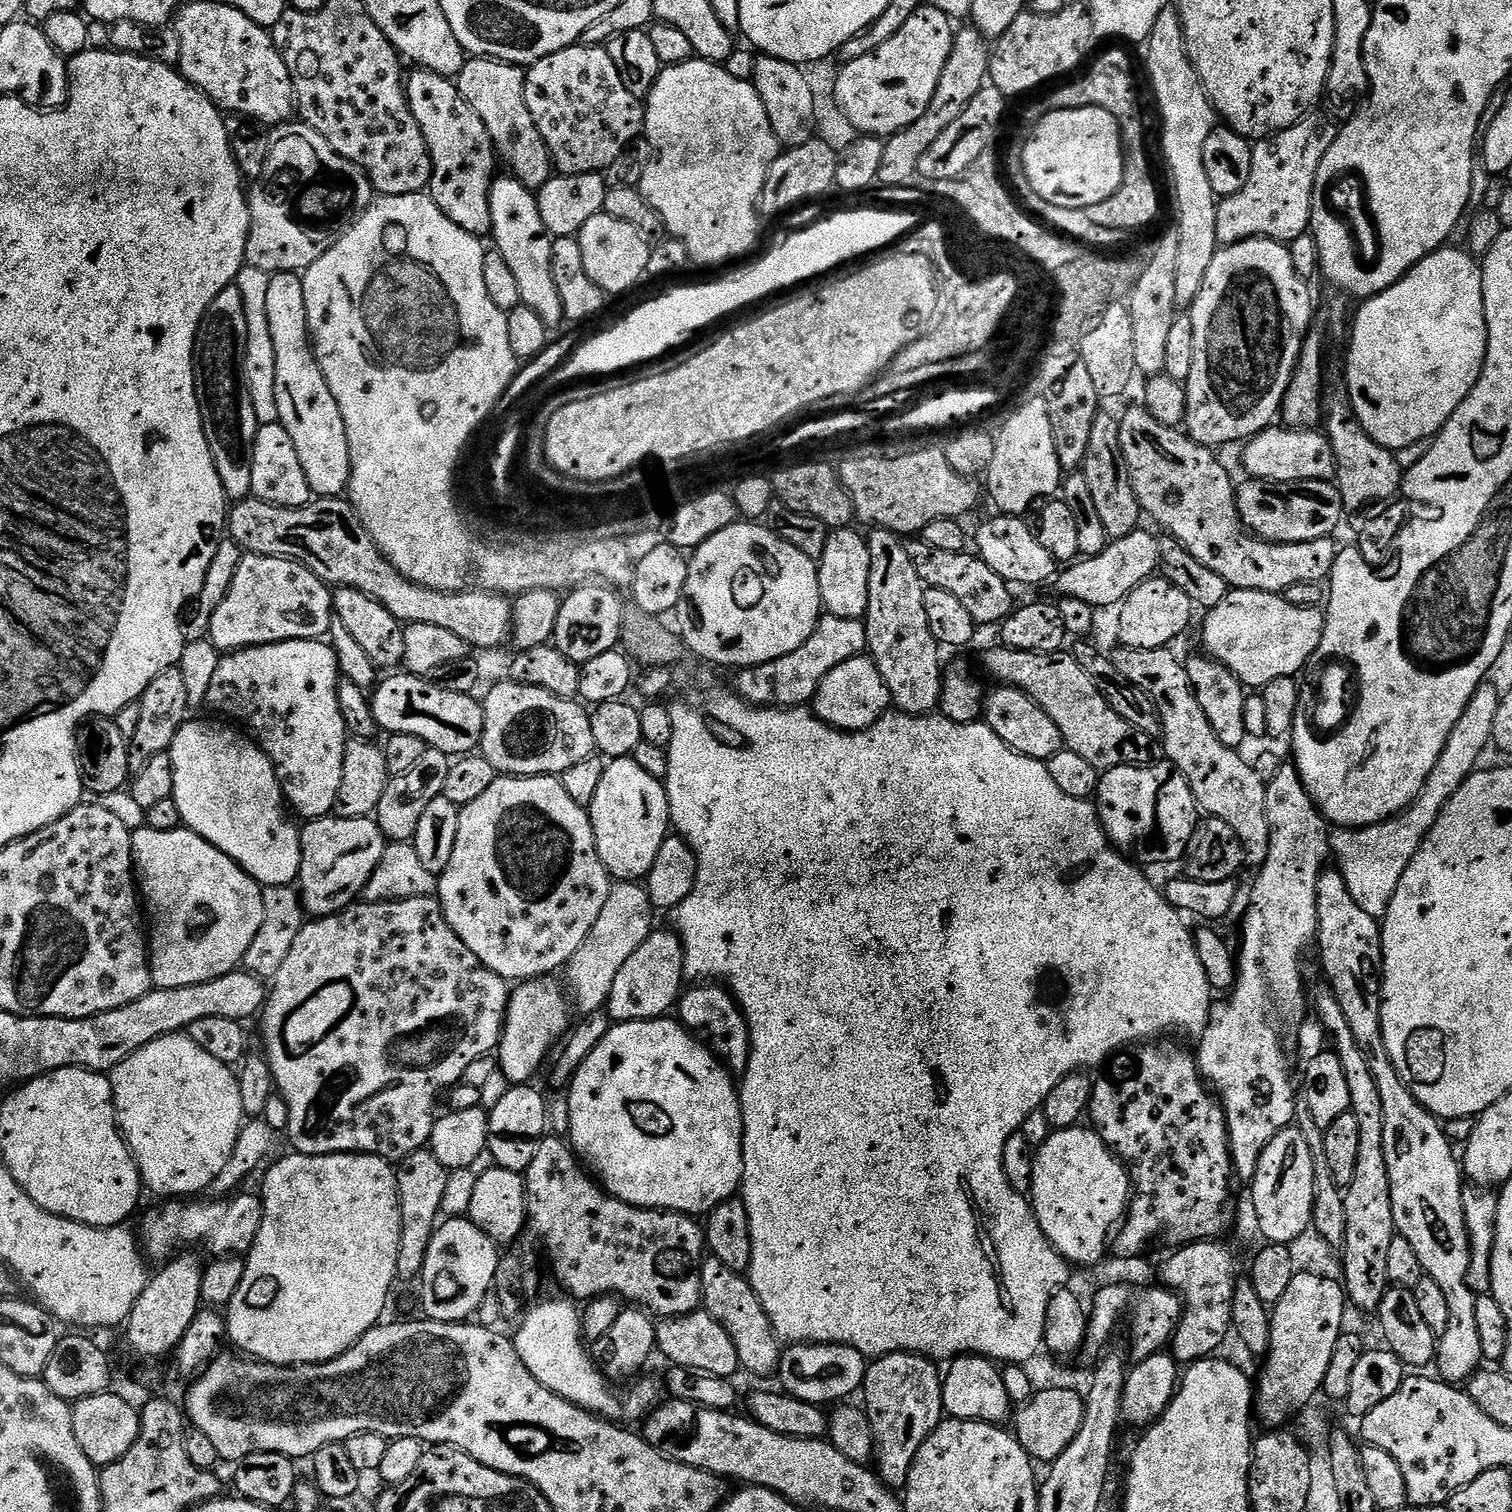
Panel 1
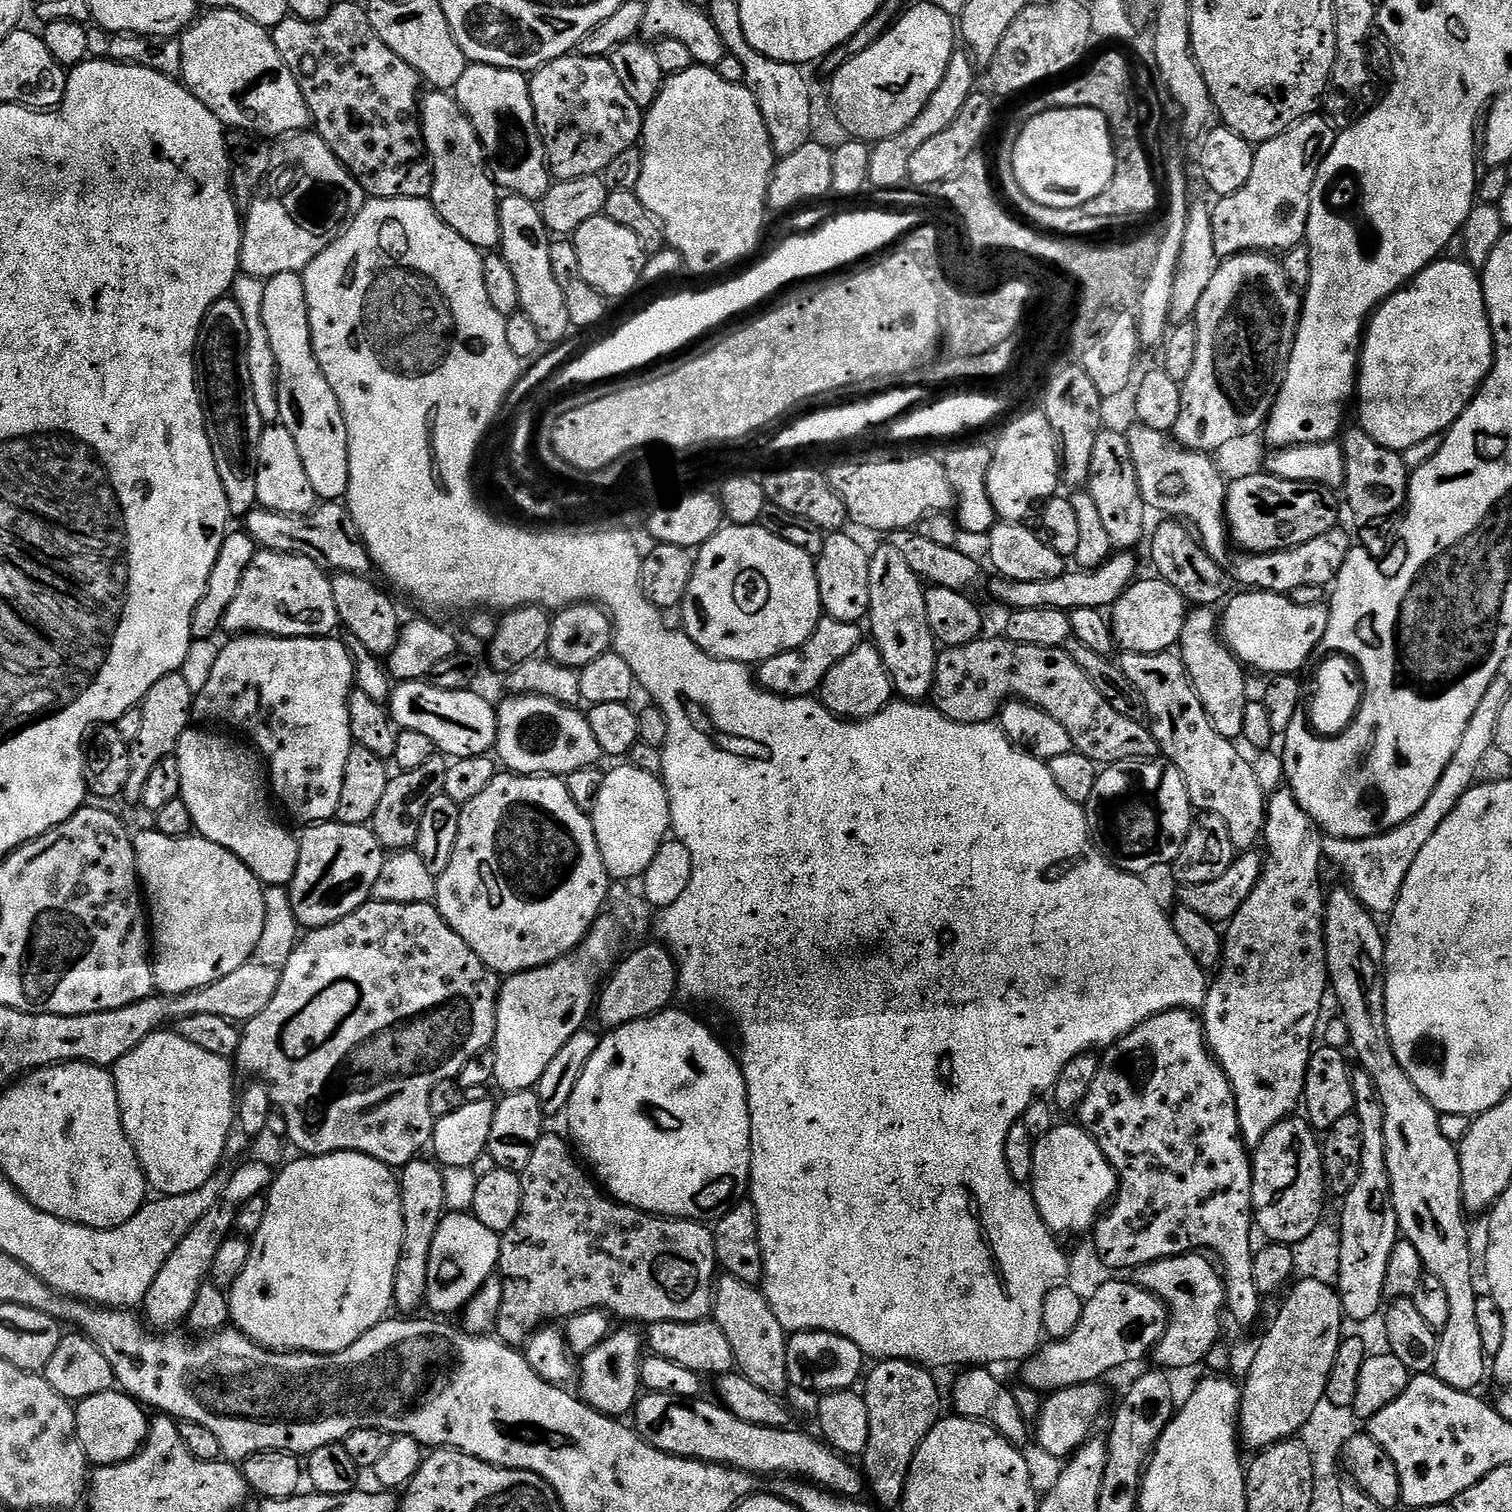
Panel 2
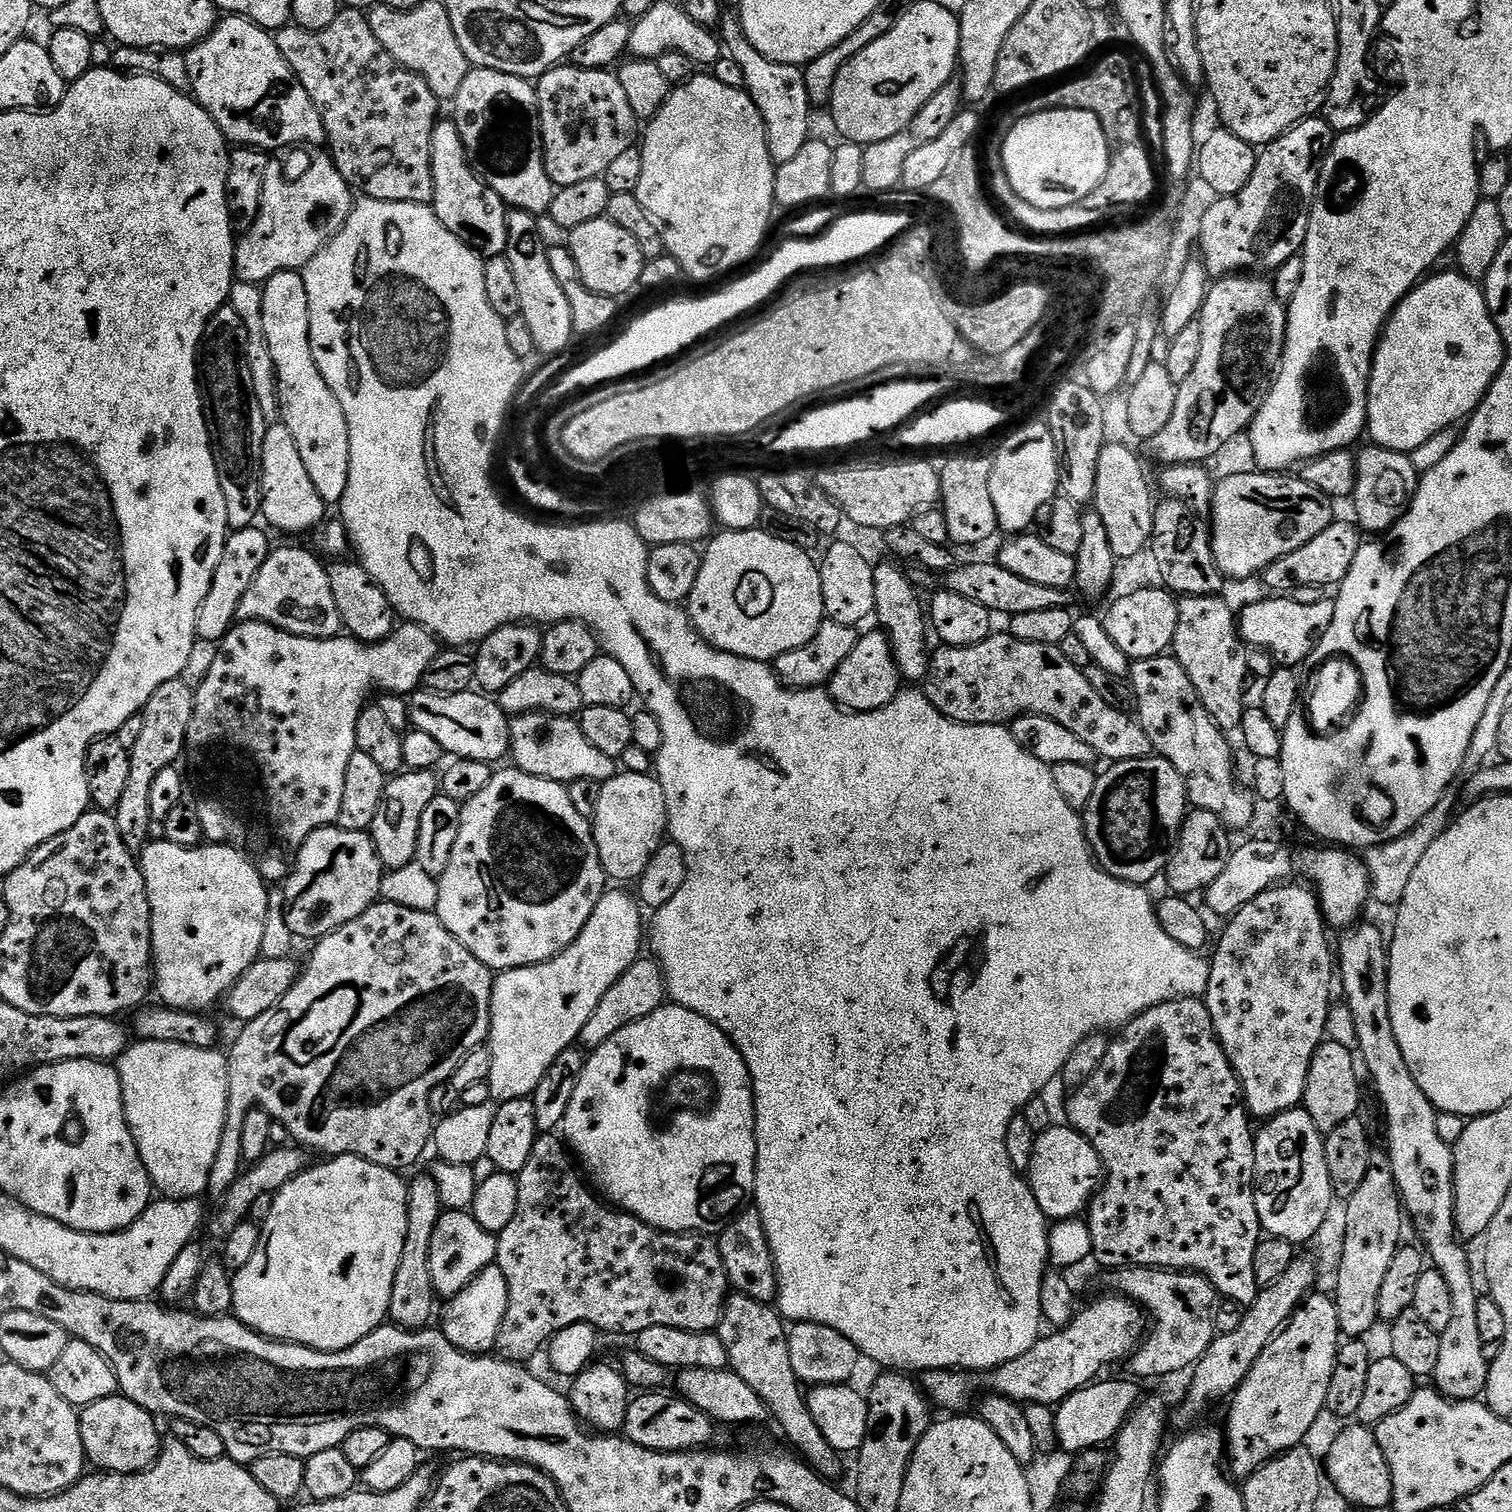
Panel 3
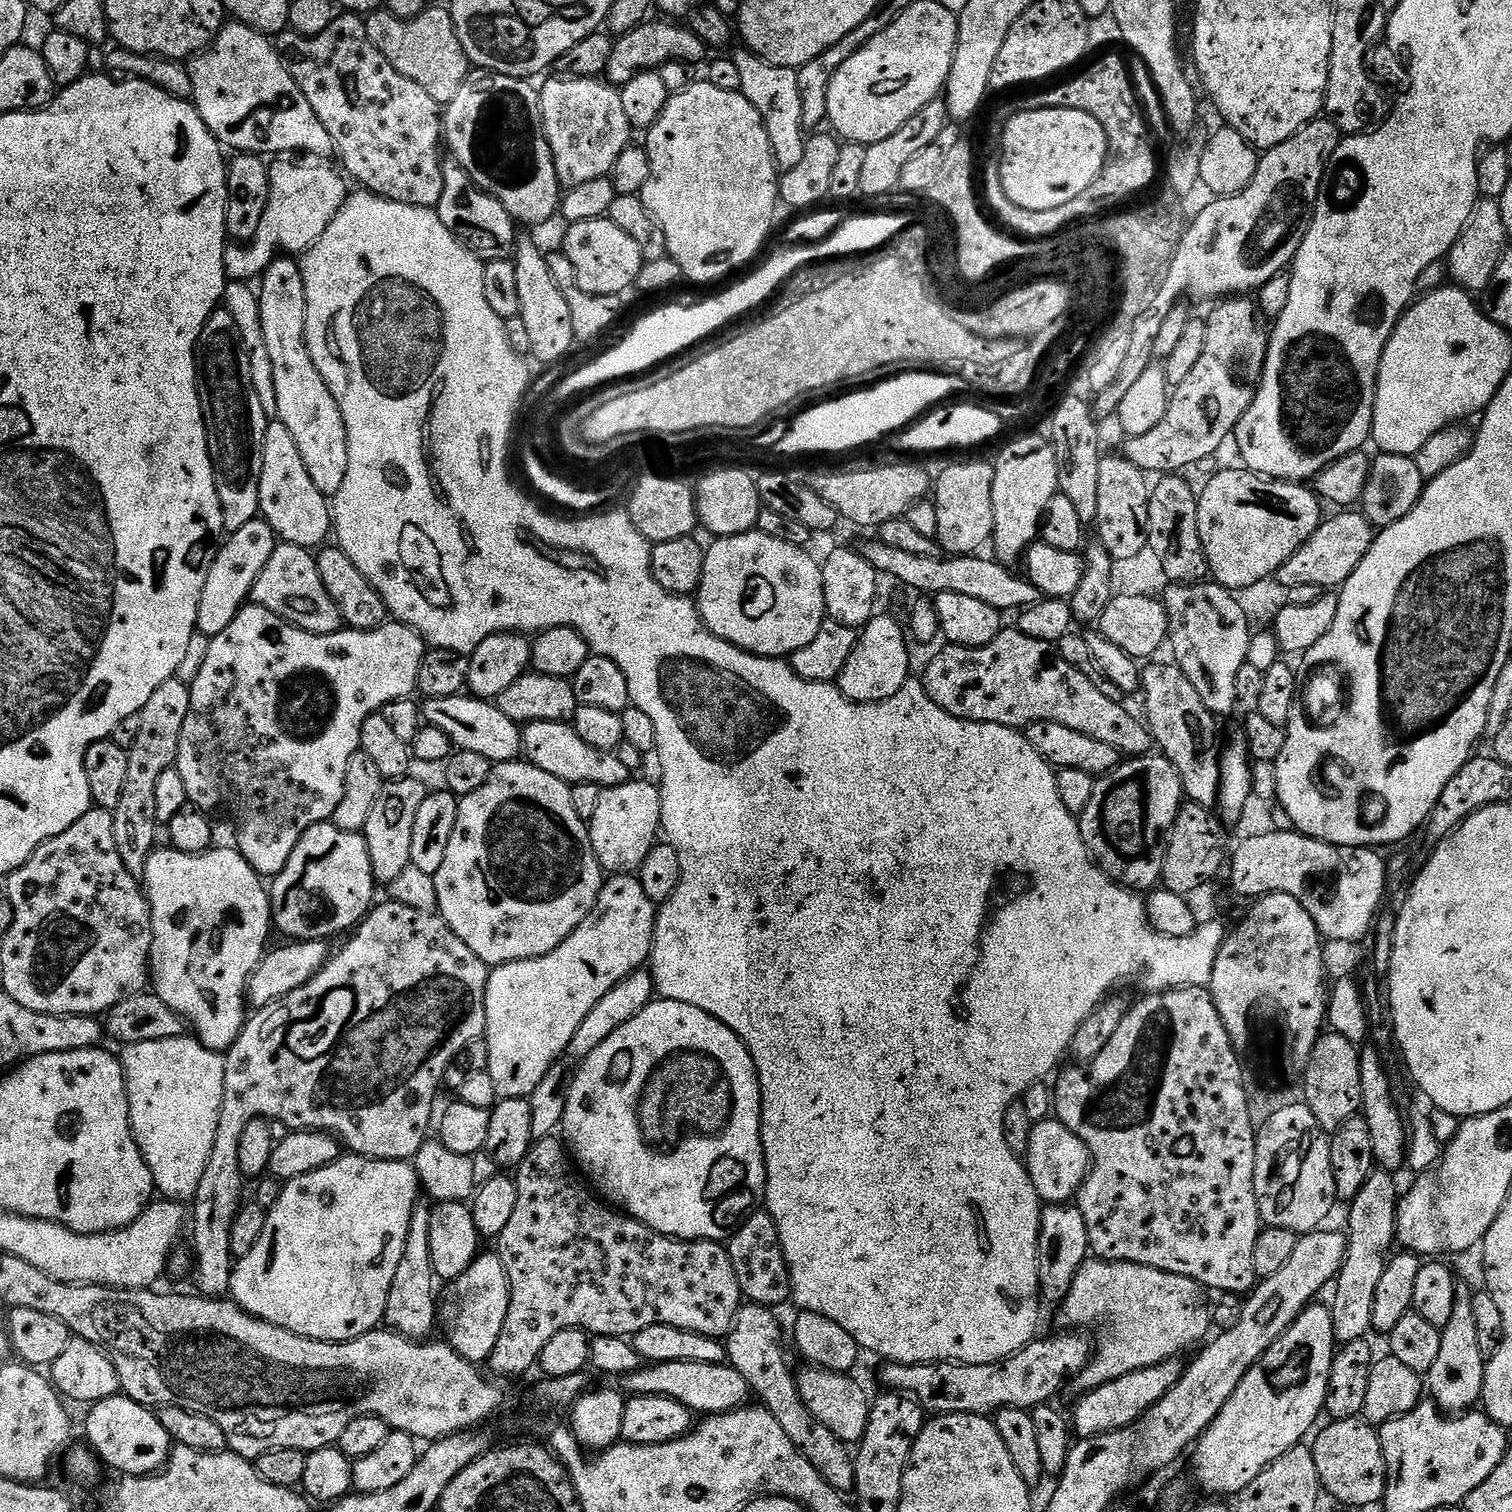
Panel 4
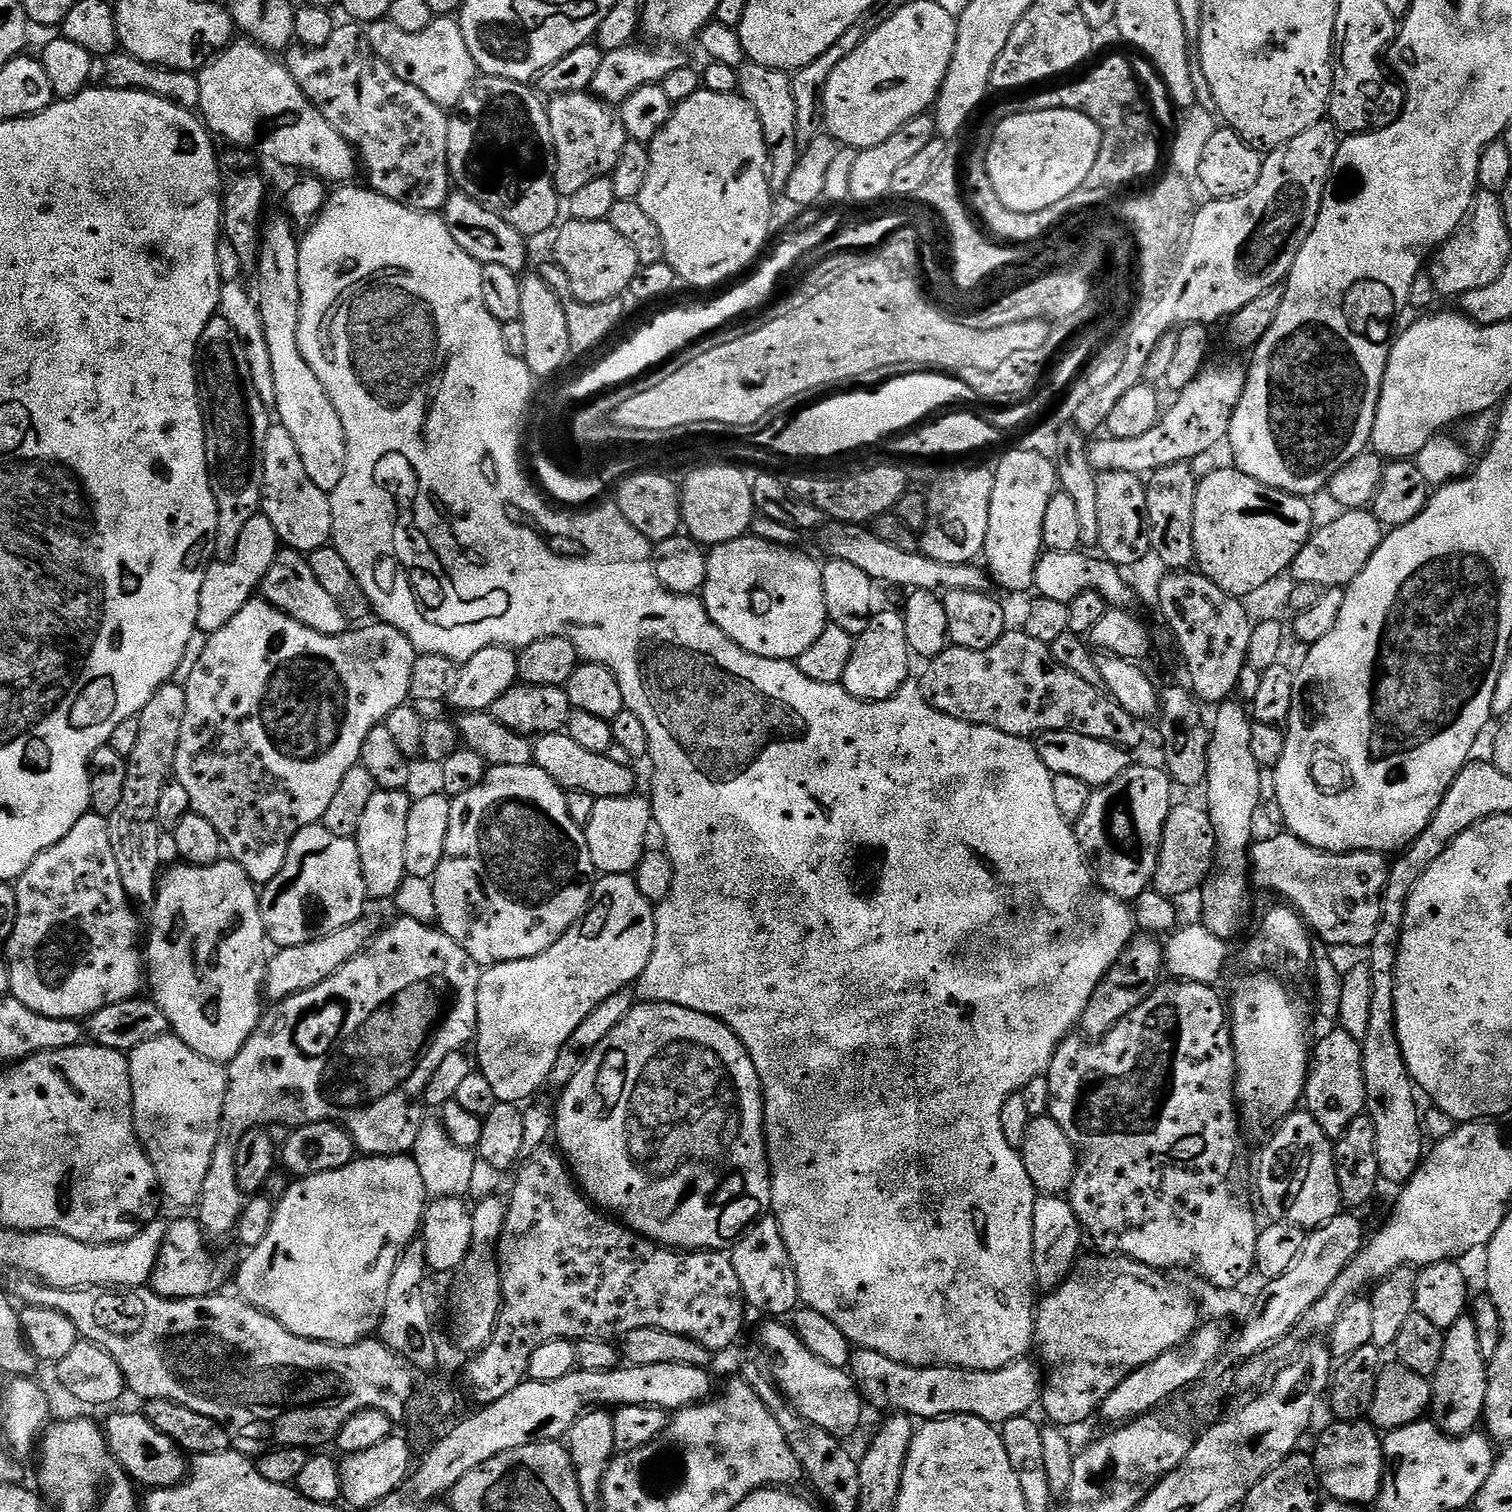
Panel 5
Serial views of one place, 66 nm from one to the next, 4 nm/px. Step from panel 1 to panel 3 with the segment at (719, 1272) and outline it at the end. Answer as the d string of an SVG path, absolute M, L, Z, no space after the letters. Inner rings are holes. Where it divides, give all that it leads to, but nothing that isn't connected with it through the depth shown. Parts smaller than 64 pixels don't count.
M729 1295L718 1335L722 1338L722 1346L726 1346L728 1368L738 1374L738 1378L742 1378L742 1382L746 1382L746 1386L758 1394L758 1398L762 1398L771 1419L780 1423L785 1438L793 1444L791 1447L819 1476L829 1482L839 1481L841 1453L836 1452L830 1442L826 1442L826 1434L818 1430L818 1422L814 1422L808 1413L805 1389L790 1362L788 1328L779 1311L772 1304L763 1304L749 1296Z

